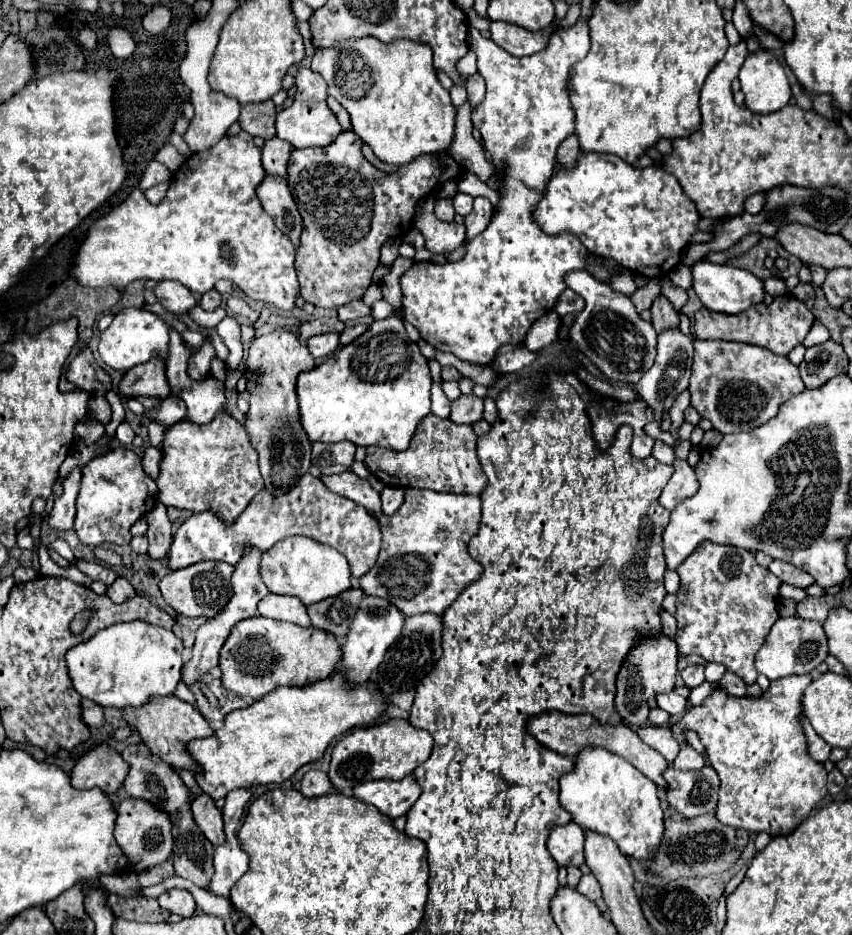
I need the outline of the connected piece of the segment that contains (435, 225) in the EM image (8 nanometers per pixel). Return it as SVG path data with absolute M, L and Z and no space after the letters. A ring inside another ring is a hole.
M419 207L415 213L415 225L425 237L427 249L431 249L435 255L453 251L465 241L465 225L439 221L431 207Z

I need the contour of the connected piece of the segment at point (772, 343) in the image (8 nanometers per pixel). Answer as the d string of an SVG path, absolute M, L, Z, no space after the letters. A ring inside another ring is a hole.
M793 295L777 297L769 307L765 303L755 305L753 309L747 309L745 313L737 315L725 315L715 313L709 309L701 309L695 313L695 333L699 339L723 339L723 341L741 341L741 343L753 343L771 349L777 355L787 355L795 345L803 343L805 335L813 327L813 313L803 305L803 301L795 299Z

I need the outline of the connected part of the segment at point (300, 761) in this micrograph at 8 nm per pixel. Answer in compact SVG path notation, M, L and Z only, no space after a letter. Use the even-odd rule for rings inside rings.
M343 669L337 671L337 673L333 673L333 675L327 677L327 679L319 679L319 681L315 681L315 683L305 685L305 687L281 687L281 689L275 689L275 693L265 695L263 699L255 701L251 707L237 709L237 711L229 713L229 715L225 717L225 727L219 729L219 731L215 731L211 737L207 737L207 739L195 739L195 741L191 741L191 743L187 745L191 757L193 757L193 759L201 765L201 769L203 769L203 773L197 773L195 779L197 779L197 783L201 785L203 793L207 793L209 797L213 797L215 801L221 799L221 797L225 797L229 791L233 791L233 789L237 789L237 787L245 787L245 785L253 787L253 785L267 785L267 783L283 783L283 781L287 781L299 767L303 767L303 765L307 765L307 763L313 763L313 761L319 761L319 759L323 757L327 745L329 745L335 737L339 737L341 733L347 733L349 729L355 729L357 725L359 725L359 727L365 727L365 725L373 723L375 719L379 719L379 717L385 713L385 709L387 709L387 699L385 699L385 695L383 695L383 691L377 687L377 683L365 681L365 683L361 683L361 685L353 685L353 687L351 687L351 685L347 683L347 679L345 679Z

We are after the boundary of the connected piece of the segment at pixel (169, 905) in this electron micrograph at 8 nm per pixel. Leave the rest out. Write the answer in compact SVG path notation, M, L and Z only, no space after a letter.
M169 889L159 895L159 905L169 913L175 913L183 919L189 919L197 913L197 903L187 889Z

